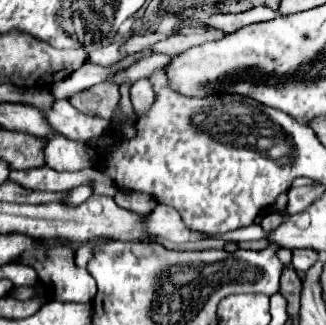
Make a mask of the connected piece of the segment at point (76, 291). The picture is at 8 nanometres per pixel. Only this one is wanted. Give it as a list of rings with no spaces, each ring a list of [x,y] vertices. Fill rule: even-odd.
[[[38,240],[36,252],[24,252],[16,258],[16,262],[34,266],[38,272],[40,282],[48,288],[50,296],[58,302],[92,302],[96,296],[96,282],[88,274],[88,270],[82,270],[74,264],[74,250],[68,244],[56,244],[56,246],[46,246],[46,242]]]

